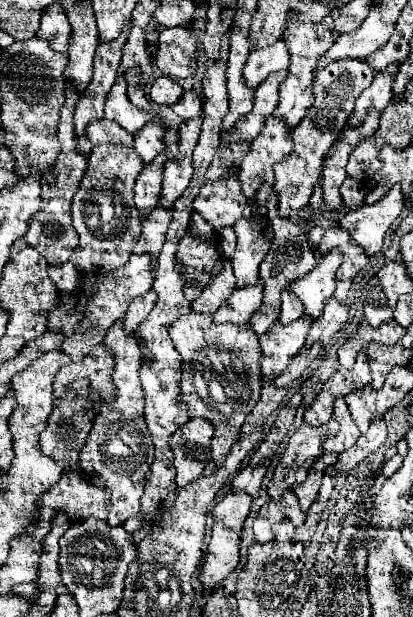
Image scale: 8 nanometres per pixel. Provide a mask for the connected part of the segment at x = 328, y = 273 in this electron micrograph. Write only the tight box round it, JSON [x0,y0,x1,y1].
[292,248,342,320]

